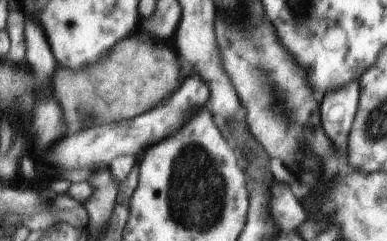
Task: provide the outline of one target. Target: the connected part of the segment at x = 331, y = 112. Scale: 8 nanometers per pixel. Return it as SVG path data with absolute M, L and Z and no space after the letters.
M353 79L345 86L328 91L322 101L322 125L330 131L330 139L338 143L338 149L346 149L359 104L359 80Z

